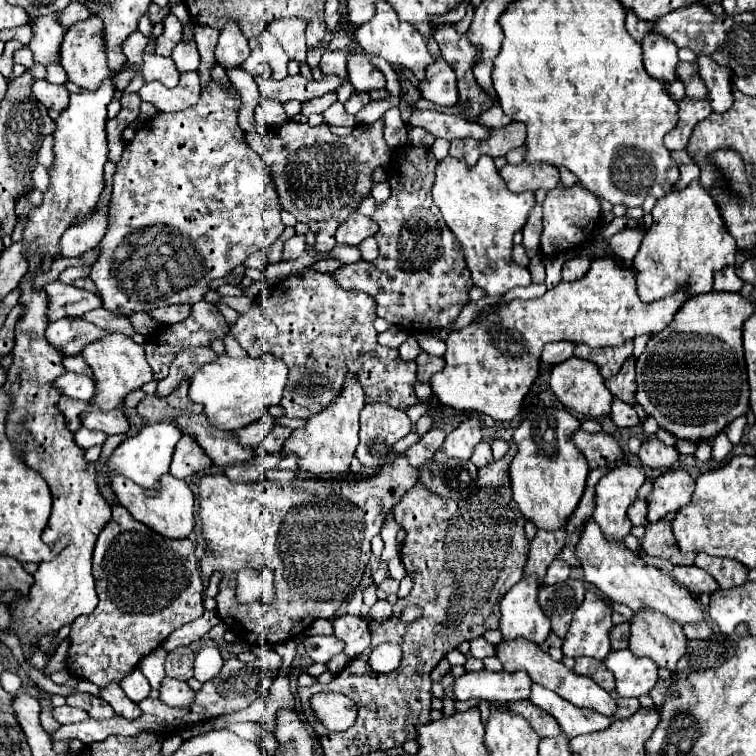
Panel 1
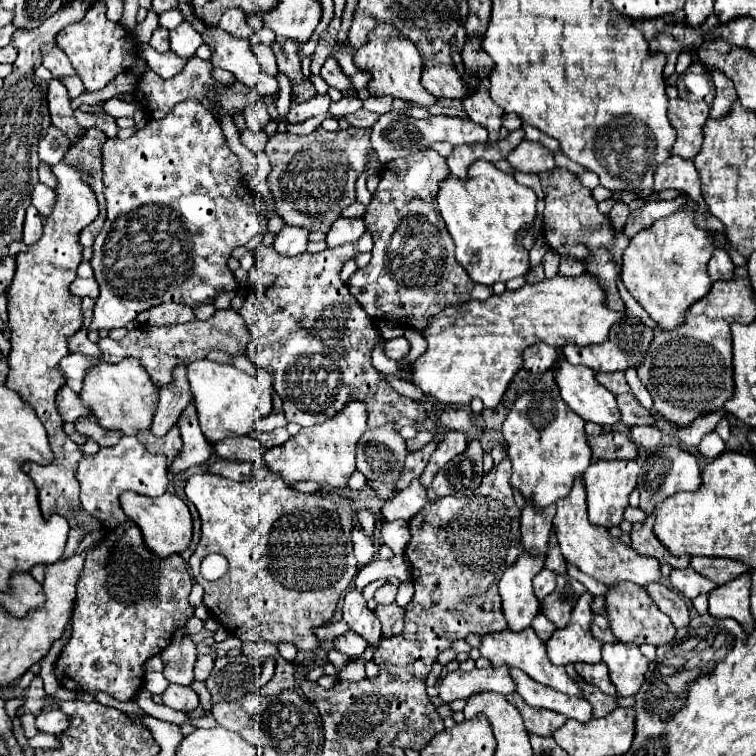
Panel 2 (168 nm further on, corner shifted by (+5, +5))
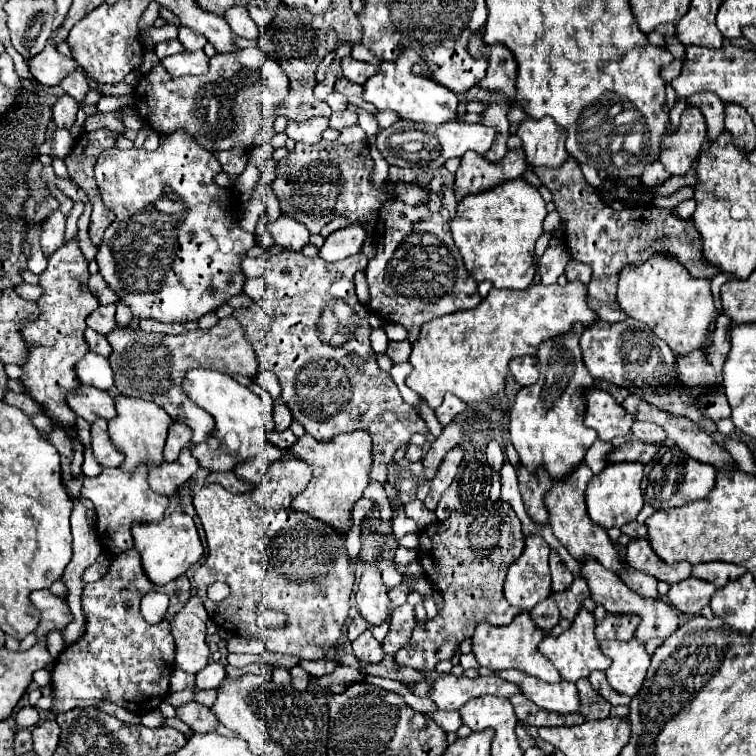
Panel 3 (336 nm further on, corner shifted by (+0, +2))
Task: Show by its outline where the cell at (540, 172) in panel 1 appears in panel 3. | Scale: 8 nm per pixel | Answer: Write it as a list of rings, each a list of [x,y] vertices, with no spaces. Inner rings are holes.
[[[528,117],[520,123],[516,135],[522,139],[526,163],[532,167],[560,167],[568,159],[568,151],[564,147],[566,131],[562,131],[552,117]]]

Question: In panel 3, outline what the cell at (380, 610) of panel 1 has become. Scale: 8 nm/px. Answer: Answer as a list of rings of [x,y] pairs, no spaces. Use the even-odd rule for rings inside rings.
[[[404,603],[402,607],[396,607],[392,611],[390,617],[390,631],[382,643],[384,651],[388,655],[394,655],[398,649],[402,649],[404,645],[408,645],[412,629],[416,625],[416,617],[414,617],[414,607]]]

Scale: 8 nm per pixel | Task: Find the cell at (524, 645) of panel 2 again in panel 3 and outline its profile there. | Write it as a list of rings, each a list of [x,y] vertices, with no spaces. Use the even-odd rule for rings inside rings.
[[[522,611],[518,617],[514,617],[514,621],[510,625],[504,625],[504,627],[488,625],[484,621],[478,623],[474,633],[472,633],[472,653],[482,667],[490,667],[494,671],[520,669],[520,671],[532,673],[534,677],[540,677],[544,681],[556,683],[556,681],[560,681],[560,675],[556,673],[556,667],[536,649],[536,645],[542,639],[544,639],[544,633],[540,633],[540,629],[536,629],[536,625],[532,625],[532,619],[528,617],[528,611]]]

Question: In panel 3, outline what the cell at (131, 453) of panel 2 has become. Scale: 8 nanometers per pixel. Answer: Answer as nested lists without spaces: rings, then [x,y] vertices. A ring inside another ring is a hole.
[[[140,465],[140,469],[136,469],[134,473],[124,473],[118,467],[106,467],[106,469],[102,469],[102,473],[98,477],[84,479],[82,495],[94,503],[96,535],[98,535],[102,547],[112,555],[120,555],[120,553],[132,549],[134,541],[132,541],[130,529],[136,523],[158,523],[164,517],[164,511],[170,503],[168,497],[160,497],[156,491],[150,489],[148,469],[144,469],[144,467],[146,465]]]

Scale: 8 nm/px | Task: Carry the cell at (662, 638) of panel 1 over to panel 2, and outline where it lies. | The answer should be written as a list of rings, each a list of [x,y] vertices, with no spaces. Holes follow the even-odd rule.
[[[621,582],[615,586],[615,590],[609,588],[607,592],[607,616],[611,622],[611,630],[619,642],[625,644],[653,644],[653,646],[665,646],[675,636],[675,626],[671,624],[669,616],[663,614],[657,604],[651,600],[645,588],[631,586],[631,582]]]

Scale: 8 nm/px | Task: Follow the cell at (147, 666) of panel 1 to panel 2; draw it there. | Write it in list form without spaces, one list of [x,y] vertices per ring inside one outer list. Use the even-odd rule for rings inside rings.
[[[149,672],[149,674],[145,676],[145,682],[143,682],[143,686],[145,686],[151,694],[163,694],[163,690],[165,690],[167,684],[169,684],[169,682],[165,680],[165,676],[163,676],[161,672]]]

